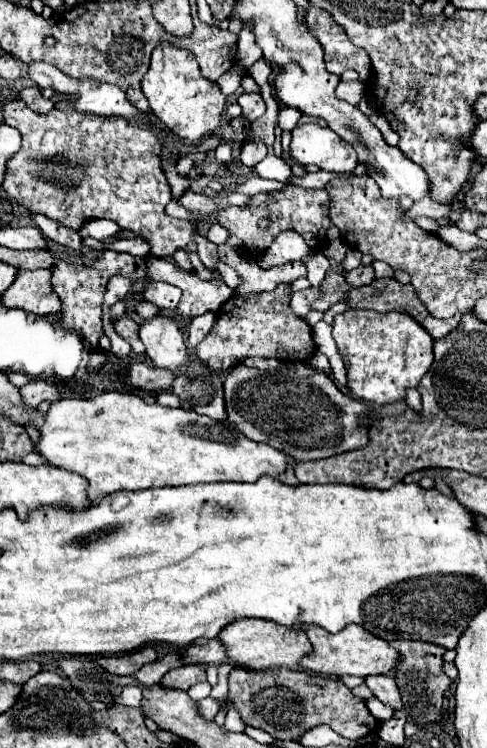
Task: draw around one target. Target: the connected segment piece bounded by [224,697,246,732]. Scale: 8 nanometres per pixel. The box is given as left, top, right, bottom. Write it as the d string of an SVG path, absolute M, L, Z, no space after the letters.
M228 697L226 698L226 703L228 705L228 712L224 728L230 732L244 732L246 725Z

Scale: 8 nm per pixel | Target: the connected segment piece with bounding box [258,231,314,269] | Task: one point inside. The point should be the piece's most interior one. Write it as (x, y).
(289, 246)

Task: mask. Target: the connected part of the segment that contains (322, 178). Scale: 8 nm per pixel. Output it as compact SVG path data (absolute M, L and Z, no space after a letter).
M316 171L316 173L308 173L304 177L294 177L290 183L292 185L302 185L302 187L324 187L330 179L334 179L334 173L326 173L326 171Z

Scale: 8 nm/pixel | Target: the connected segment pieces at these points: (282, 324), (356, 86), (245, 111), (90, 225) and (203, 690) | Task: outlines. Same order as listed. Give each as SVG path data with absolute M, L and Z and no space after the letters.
M278 285L270 293L240 297L230 297L222 311L218 313L218 321L214 329L206 335L206 339L198 345L196 355L210 365L212 369L232 369L248 357L274 357L282 361L308 361L316 351L312 341L312 327L294 315L288 307L290 291L288 285Z
M340 81L336 95L342 97L344 101L350 101L350 103L358 105L358 101L364 95L364 85L358 83L358 81Z
M256 91L256 93L242 93L242 95L238 97L238 103L240 103L240 107L242 107L242 115L244 115L250 123L254 123L254 121L256 121L258 117L262 117L264 111L266 111L266 103L264 103L260 91Z
M90 219L84 221L84 225L78 229L80 237L94 237L98 241L103 241L106 237L114 235L120 227L112 220L108 219Z
M204 681L204 683L198 683L198 685L190 687L190 689L188 689L188 695L190 695L190 699L194 699L194 701L206 699L206 697L210 695L210 683Z

